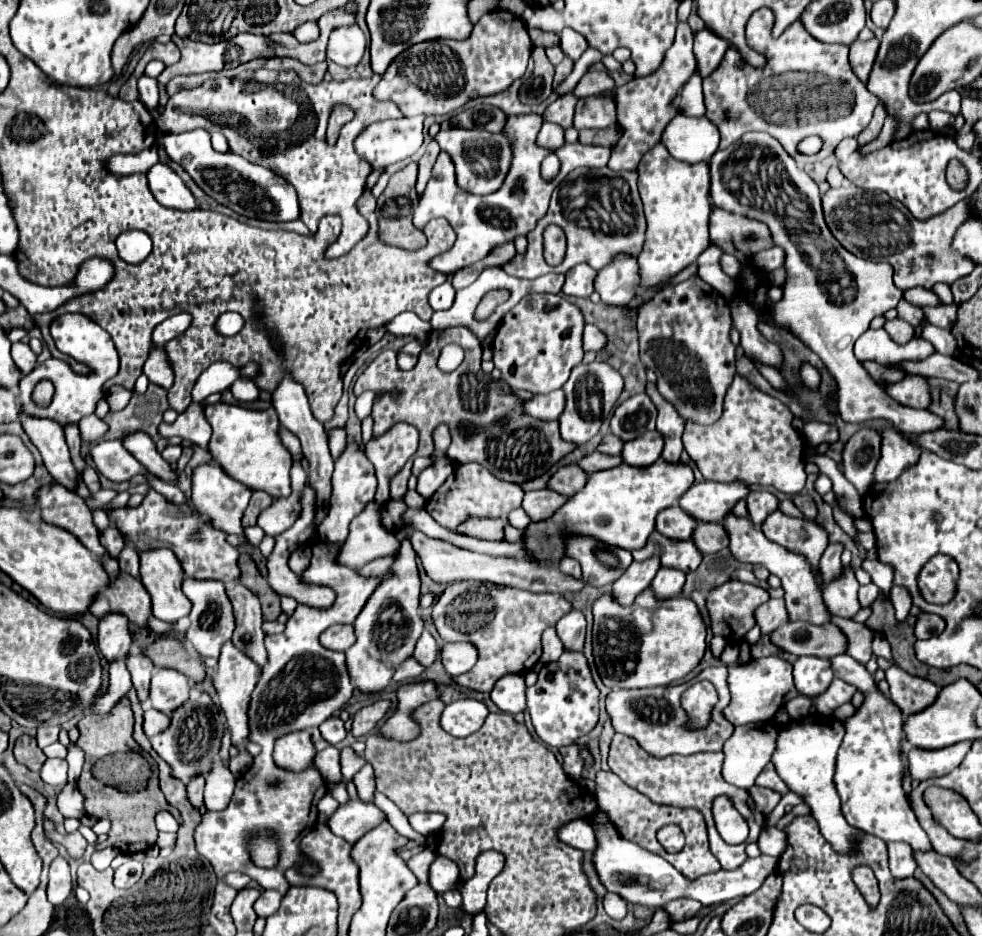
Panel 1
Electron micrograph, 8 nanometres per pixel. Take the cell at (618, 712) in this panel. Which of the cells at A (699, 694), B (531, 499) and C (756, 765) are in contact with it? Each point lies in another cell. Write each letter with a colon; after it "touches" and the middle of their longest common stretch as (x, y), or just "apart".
A: touches (710, 709)
B: apart
C: touches (727, 738)

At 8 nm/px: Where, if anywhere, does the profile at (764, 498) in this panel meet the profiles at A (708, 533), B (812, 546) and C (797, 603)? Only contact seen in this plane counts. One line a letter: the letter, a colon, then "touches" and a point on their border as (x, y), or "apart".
A: apart
B: touches (767, 517)
C: touches (753, 523)

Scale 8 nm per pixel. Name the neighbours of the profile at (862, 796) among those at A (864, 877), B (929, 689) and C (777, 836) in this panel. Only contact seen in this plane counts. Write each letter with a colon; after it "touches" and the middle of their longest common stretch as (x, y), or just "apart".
A: apart
B: touches (897, 706)
C: apart

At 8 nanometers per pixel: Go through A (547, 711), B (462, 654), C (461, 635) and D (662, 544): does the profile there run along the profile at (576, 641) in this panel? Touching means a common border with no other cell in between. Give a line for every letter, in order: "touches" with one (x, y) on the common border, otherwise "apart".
A: touches (572, 649)
B: apart
C: touches (561, 616)
D: apart

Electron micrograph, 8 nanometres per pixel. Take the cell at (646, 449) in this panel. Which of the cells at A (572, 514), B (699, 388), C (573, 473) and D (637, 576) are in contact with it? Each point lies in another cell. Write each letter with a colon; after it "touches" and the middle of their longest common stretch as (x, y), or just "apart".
A: touches (641, 465)
B: apart
C: apart
D: apart

